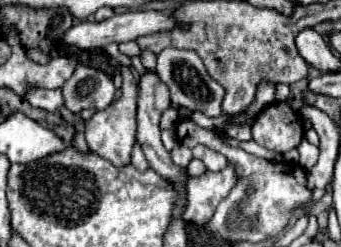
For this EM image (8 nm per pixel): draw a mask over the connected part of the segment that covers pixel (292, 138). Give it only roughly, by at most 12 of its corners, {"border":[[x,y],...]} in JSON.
{"border":[[287,103],[257,113],[251,135],[285,153],[305,137],[301,115]]}

